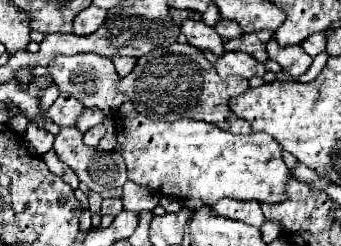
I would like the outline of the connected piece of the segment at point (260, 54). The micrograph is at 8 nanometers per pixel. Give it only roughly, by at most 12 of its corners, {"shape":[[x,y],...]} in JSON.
{"shape":[[271,30],[227,40],[225,50],[241,50],[255,60],[267,60],[265,44]]}

